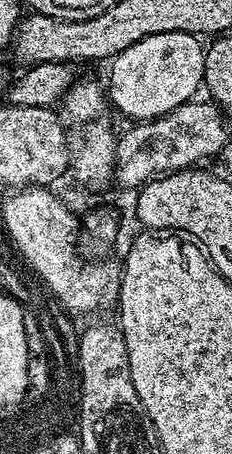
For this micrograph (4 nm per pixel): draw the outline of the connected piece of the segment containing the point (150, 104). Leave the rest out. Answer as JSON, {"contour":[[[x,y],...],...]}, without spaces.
{"contour":[[[157,32],[157,36],[145,36],[145,40],[141,40],[137,44],[133,44],[129,48],[125,48],[125,52],[121,52],[117,57],[110,59],[109,66],[111,66],[111,90],[109,86],[109,102],[116,111],[120,110],[125,117],[131,118],[127,120],[134,120],[136,123],[150,122],[153,118],[159,118],[162,114],[168,114],[173,108],[177,108],[181,104],[192,101],[196,97],[195,94],[201,90],[203,86],[203,69],[205,68],[205,46],[196,35],[186,34],[185,32]]]}

